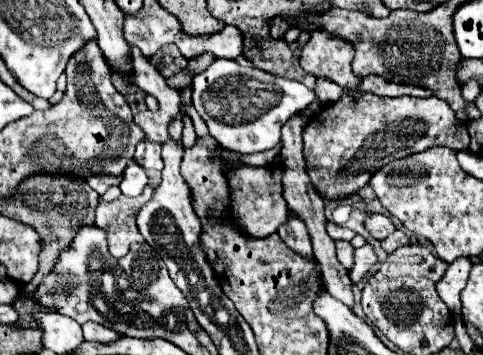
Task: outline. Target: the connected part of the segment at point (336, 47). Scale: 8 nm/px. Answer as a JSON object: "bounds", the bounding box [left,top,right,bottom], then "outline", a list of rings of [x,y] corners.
{"bounds":[300,32,362,88],"outline":[[[312,32],[310,40],[304,44],[300,52],[300,66],[318,76],[328,78],[344,88],[356,88],[362,78],[354,76],[352,60],[354,60],[354,46],[346,44],[340,36],[330,36],[328,32]]]}

